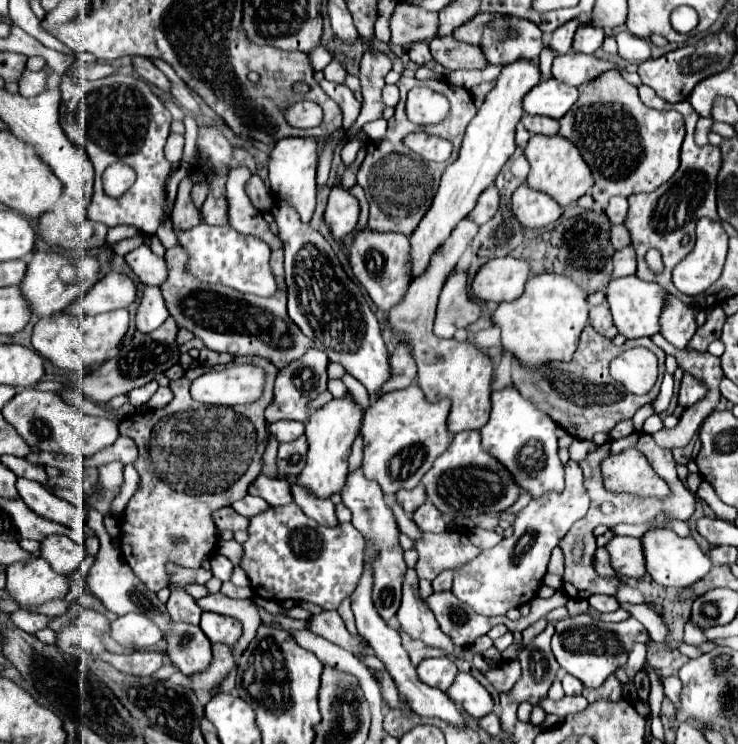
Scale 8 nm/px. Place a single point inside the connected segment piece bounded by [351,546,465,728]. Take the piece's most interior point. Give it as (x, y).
(385, 642)

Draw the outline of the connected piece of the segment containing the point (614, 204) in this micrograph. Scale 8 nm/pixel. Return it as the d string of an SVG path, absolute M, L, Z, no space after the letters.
M615 196L615 198L609 200L609 206L605 208L605 214L611 220L611 224L623 224L625 216L627 216L627 208L629 208L627 198Z

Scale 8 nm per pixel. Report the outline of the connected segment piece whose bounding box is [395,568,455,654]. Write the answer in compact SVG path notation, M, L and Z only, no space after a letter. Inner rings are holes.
M413 568L407 570L403 582L403 600L395 616L399 620L399 628L407 632L413 640L421 640L425 646L431 648L441 648L447 654L455 654L453 640L441 632L427 602L419 596L417 574Z

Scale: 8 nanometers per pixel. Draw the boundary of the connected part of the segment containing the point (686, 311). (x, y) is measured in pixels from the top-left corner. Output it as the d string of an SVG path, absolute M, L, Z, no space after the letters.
M669 294L659 316L659 334L673 346L685 348L697 330L694 308L684 304L675 295Z

